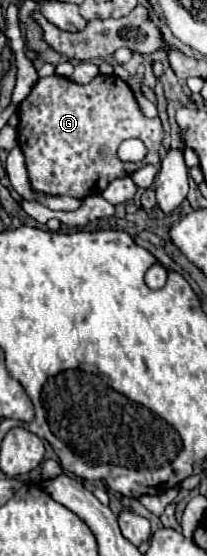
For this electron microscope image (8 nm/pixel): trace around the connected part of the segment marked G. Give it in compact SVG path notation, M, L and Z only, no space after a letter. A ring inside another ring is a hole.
M50 75L50 77L38 79L36 85L32 87L30 95L18 105L18 109L20 109L18 145L26 157L30 183L40 193L68 195L68 197L84 199L90 195L100 195L110 181L114 181L118 177L128 177L136 169L144 167L148 163L152 163L156 167L160 165L158 149L164 139L162 121L158 117L156 119L144 117L132 89L126 85L126 81L122 81L116 75L98 75L88 85L72 83L70 79L60 77L60 75ZM124 139L140 139L148 149L146 157L138 163L120 161L116 151Z

